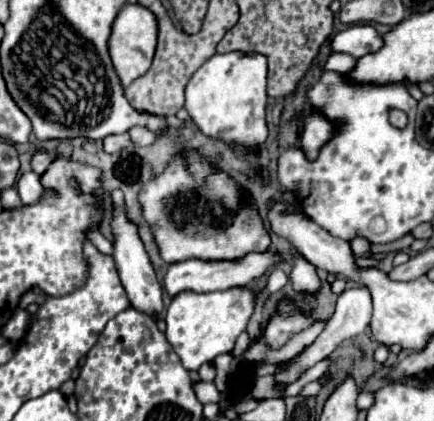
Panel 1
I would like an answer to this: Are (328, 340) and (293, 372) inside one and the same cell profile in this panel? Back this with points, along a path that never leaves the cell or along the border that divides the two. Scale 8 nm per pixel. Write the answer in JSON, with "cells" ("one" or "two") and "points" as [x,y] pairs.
{"cells":"one","points":[[311,356]]}

